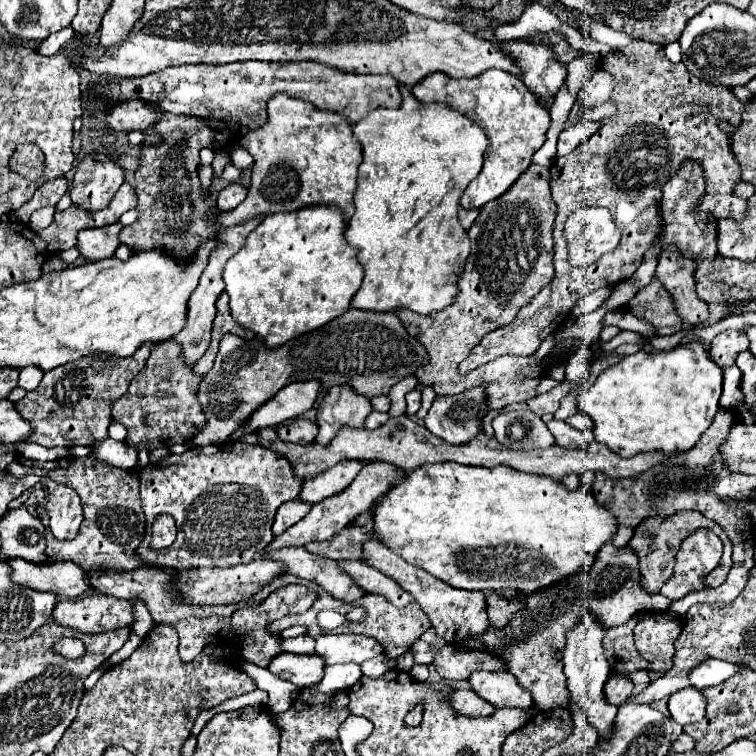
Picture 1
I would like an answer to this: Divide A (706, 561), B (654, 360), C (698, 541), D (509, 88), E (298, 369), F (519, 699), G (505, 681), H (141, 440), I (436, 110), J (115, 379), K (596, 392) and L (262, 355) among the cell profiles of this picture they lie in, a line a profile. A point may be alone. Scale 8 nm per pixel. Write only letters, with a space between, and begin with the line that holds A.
A C
B K
D
E L
F G
H
I
J

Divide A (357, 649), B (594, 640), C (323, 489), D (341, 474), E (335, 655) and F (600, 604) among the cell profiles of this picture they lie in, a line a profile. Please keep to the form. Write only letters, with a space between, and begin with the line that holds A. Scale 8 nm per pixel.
A E
B
C D
F

